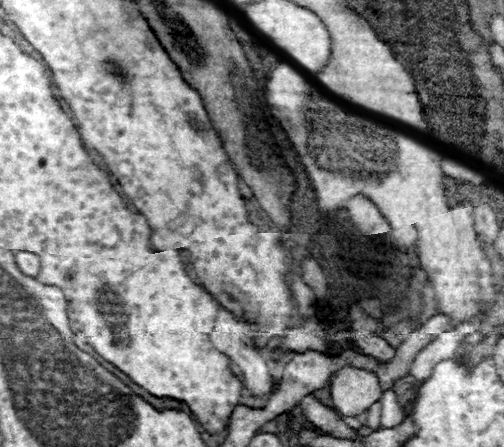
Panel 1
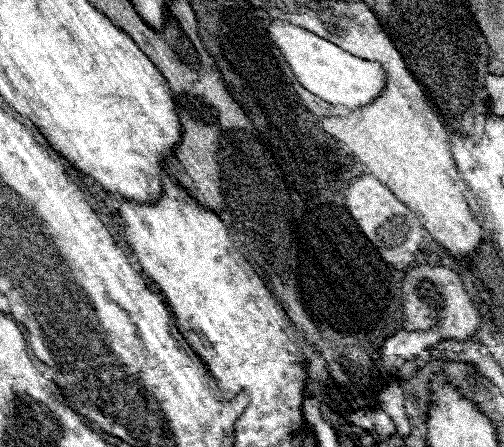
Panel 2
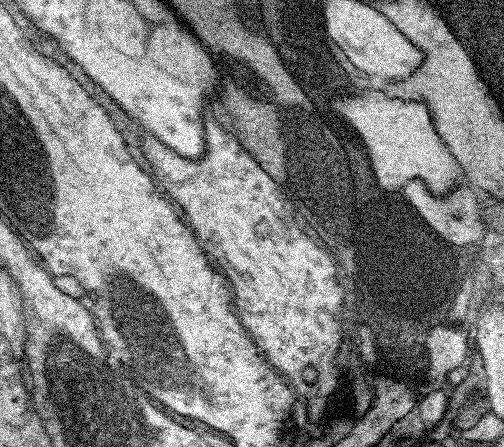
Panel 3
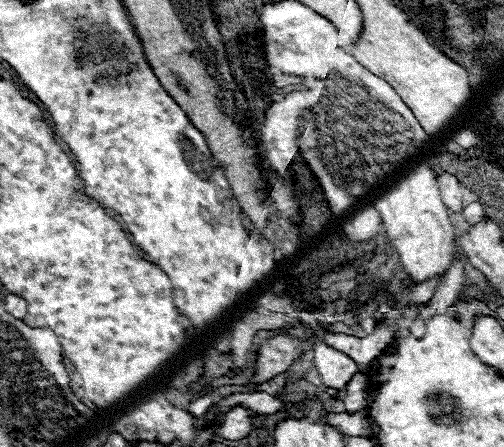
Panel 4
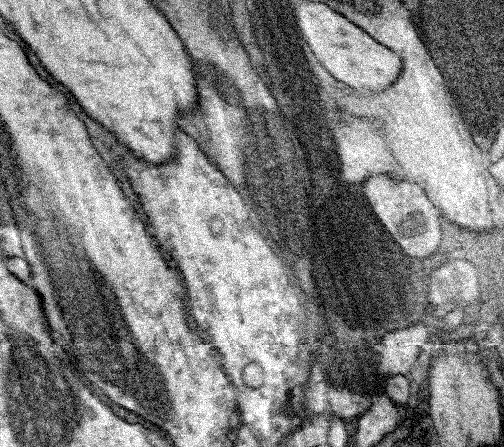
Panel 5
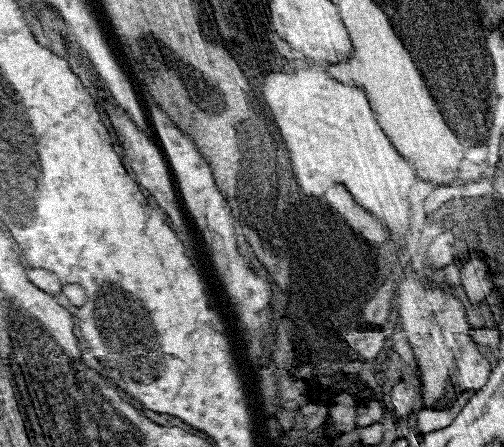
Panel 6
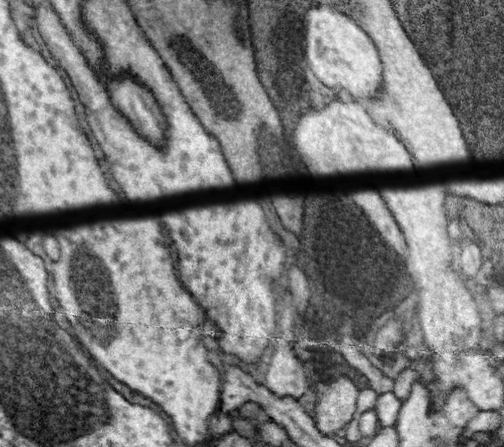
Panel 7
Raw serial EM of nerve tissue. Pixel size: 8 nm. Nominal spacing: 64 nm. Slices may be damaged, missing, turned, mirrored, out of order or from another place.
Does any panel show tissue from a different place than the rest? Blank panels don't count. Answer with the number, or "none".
none

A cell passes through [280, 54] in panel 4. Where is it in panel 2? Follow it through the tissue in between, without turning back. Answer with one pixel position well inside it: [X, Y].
[322, 68]

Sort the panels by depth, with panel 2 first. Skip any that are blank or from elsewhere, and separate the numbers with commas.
2, 5, 3, 6, 7, 1, 4

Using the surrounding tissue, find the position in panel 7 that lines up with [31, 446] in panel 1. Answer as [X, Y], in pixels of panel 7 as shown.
[7, 425]

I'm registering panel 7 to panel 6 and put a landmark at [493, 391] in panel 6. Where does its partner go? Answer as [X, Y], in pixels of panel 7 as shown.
[500, 418]

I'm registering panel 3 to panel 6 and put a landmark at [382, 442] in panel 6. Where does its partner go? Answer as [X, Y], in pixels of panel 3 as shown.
[441, 416]

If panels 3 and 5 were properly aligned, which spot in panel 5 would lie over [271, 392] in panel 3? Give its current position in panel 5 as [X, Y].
[214, 389]

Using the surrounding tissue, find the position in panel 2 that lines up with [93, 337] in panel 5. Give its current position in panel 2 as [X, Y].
[81, 367]

